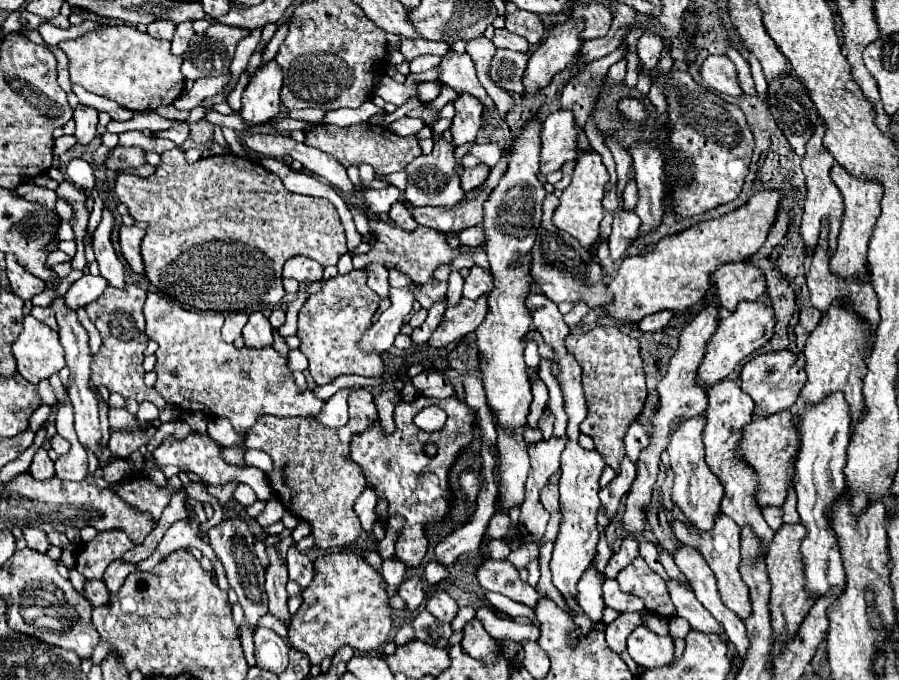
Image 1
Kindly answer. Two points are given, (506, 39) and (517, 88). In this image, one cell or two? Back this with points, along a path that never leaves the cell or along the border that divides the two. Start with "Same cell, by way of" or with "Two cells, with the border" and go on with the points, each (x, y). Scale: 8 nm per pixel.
Two cells, with the border (496, 49), (509, 49), (527, 53)

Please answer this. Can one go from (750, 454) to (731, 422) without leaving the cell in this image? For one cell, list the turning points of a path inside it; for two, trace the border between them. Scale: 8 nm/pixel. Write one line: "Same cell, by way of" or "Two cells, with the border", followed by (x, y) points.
Two cells, with the border (754, 417), (751, 422), (743, 426), (739, 445), (736, 445), (736, 459), (744, 463), (752, 471), (752, 475), (755, 475), (756, 503), (762, 509)

